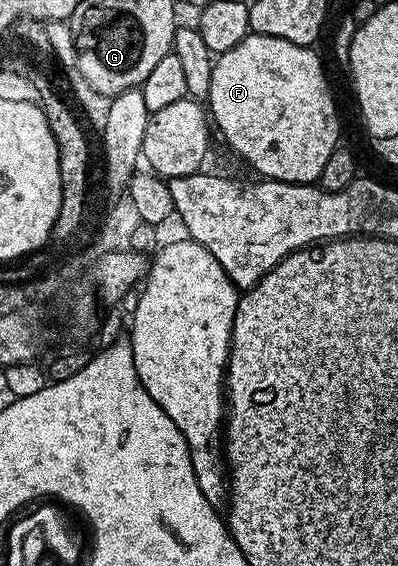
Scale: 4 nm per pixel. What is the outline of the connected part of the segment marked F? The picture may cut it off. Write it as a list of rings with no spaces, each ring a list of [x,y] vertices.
[[[250,32],[248,37],[244,37],[231,51],[216,54],[213,70],[211,71],[211,87],[207,98],[207,113],[212,124],[221,132],[221,137],[254,169],[254,174],[270,181],[286,181],[292,185],[308,185],[316,182],[321,176],[327,159],[331,159],[333,152],[339,147],[337,136],[341,133],[341,125],[337,122],[337,105],[333,102],[333,93],[329,90],[329,81],[325,78],[325,69],[321,66],[321,57],[317,54],[316,48],[308,45],[296,45],[287,39],[275,39],[271,35],[259,35]]]

